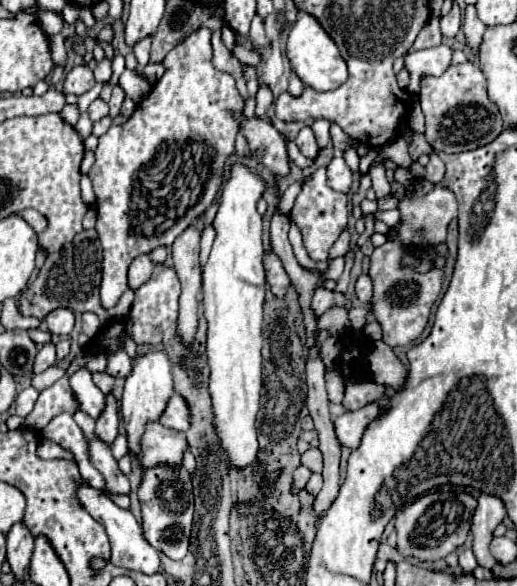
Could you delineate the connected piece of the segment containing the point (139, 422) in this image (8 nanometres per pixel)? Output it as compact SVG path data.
M150 351L146 355L140 355L134 361L134 371L126 379L124 395L122 395L122 417L128 431L128 449L130 453L140 459L142 457L142 433L146 431L146 425L150 421L158 421L158 417L166 409L166 401L174 393L174 381L172 381L172 361L162 351Z

